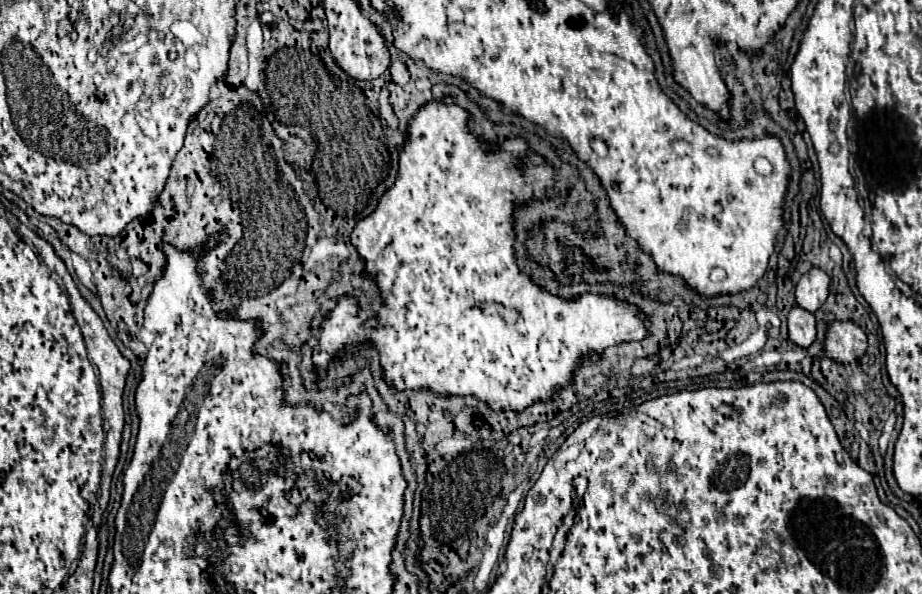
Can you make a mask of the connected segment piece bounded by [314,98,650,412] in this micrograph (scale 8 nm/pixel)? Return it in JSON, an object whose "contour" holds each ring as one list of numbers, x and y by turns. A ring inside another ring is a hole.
{"contour":[[432,98,428,102,424,102,418,112,410,118,410,124,406,128,406,140,402,144,396,146,398,150,398,178,396,182,382,194,382,198,378,200,374,212,362,220,356,222,350,240,354,244,354,248,358,250,358,256,362,258,362,266,364,266,364,274,376,282,376,286,380,288,380,296,384,298,384,304,378,310,378,326,362,326,360,320,360,306,358,300,350,294,346,296,338,296,336,298,336,306,328,312,328,316,324,318,324,322,320,324,318,330,318,344,314,346,314,352,340,352,346,344,370,344,378,350,380,354,380,366,382,366,382,378,386,380,388,386,394,386,396,392,402,390,432,390,440,396,476,396,480,402,484,402,488,408,502,412,502,410,512,410,512,412,522,412,530,406,534,406,536,402,546,402,552,400,554,392,566,390,574,386,574,376,576,370,580,368,582,360,590,360,592,354,602,356,602,352,610,346,616,344,624,344,624,342,640,342,644,338,650,336,650,316,644,314,640,308,632,306,632,310,628,306,618,306,618,300,614,296,608,294,580,294,572,300,564,300,560,296,550,294,544,286,536,284,530,276,526,276,520,266,518,266,518,258,514,254,514,212,522,206,528,206,532,202,532,198,552,198,556,196,558,188,556,188,556,170,552,164,548,164,548,160,544,156,540,156,528,140,516,136,516,138,504,138,500,142,498,148,492,148,490,142,478,138,476,134,470,132,470,112,464,110,458,104,446,104,442,102,442,98],[476,302,496,302,502,304,506,310,510,310,508,316,498,314,484,314,480,310,474,308]]}

